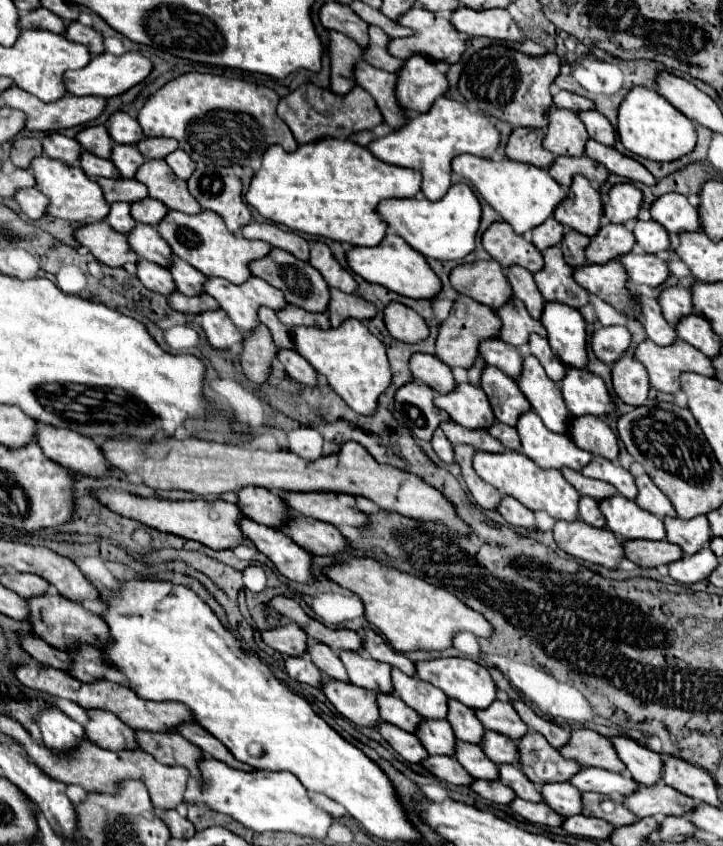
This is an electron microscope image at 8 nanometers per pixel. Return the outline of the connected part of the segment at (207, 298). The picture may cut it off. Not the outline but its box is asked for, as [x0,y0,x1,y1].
[169,293,221,313]

